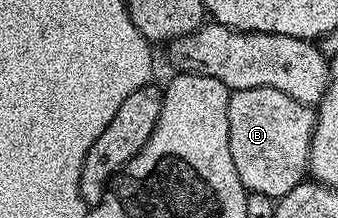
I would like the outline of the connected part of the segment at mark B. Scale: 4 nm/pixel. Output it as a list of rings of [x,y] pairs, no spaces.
[[[247,88],[234,90],[229,96],[229,139],[231,160],[235,160],[235,172],[249,194],[262,194],[274,200],[295,188],[306,177],[309,168],[309,153],[315,114],[299,100],[279,92],[275,88]]]

